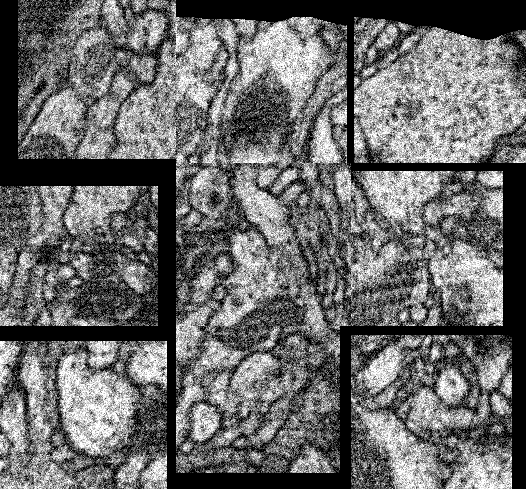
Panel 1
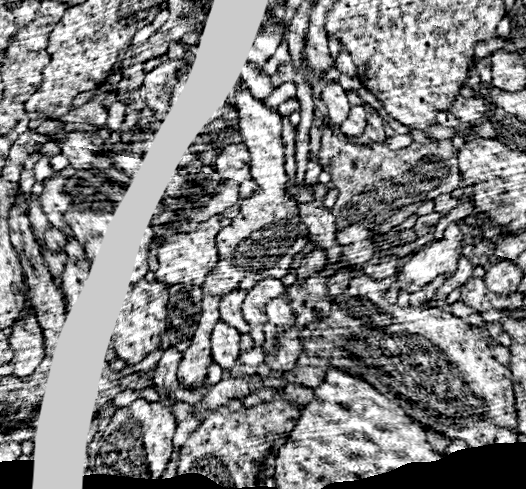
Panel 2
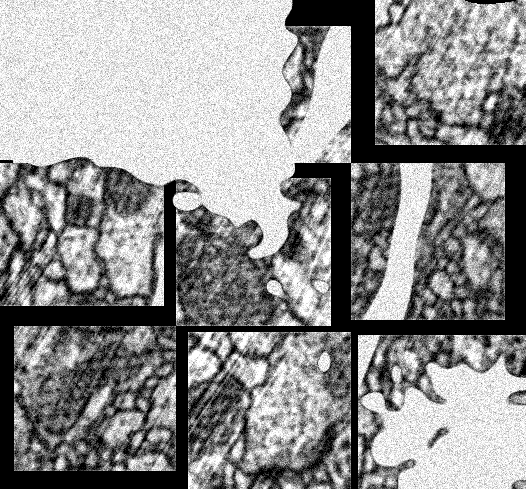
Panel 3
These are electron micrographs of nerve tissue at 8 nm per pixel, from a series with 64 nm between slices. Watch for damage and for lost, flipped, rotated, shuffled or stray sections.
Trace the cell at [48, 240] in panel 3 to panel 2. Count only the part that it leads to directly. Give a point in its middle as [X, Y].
[56, 236]

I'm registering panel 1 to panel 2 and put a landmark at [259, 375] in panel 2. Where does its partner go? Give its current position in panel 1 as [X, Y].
[236, 447]

